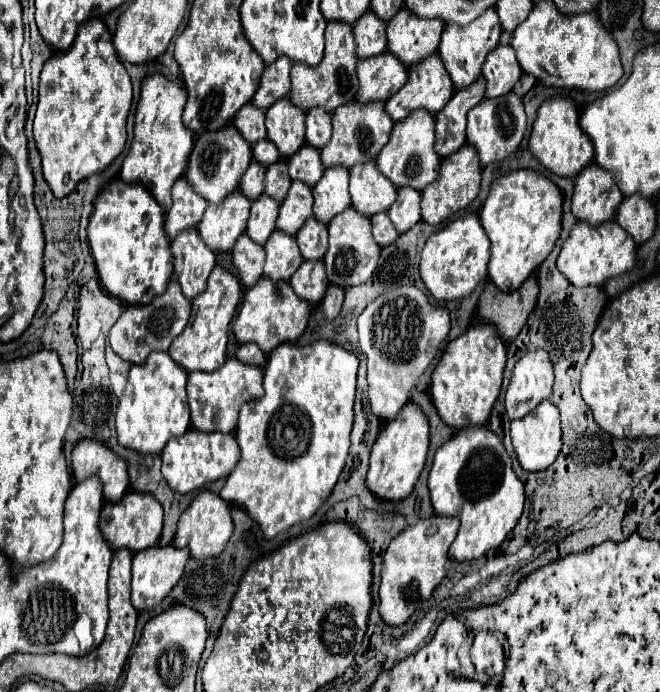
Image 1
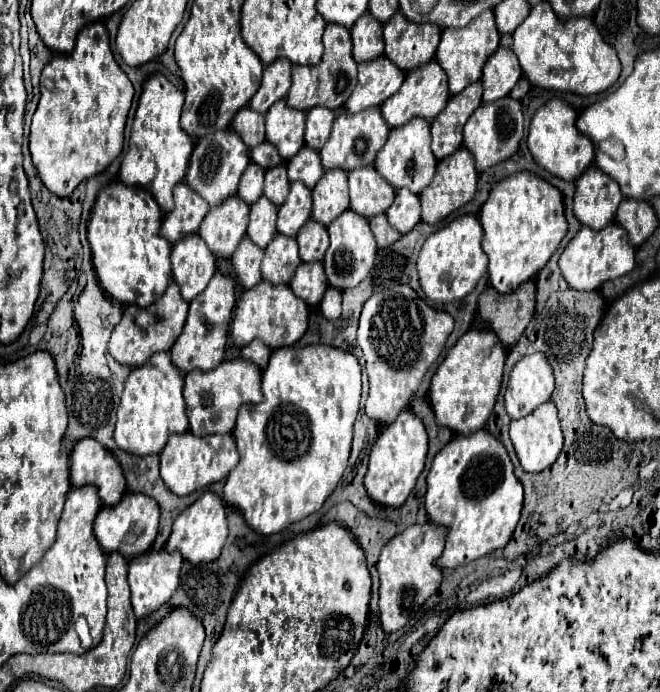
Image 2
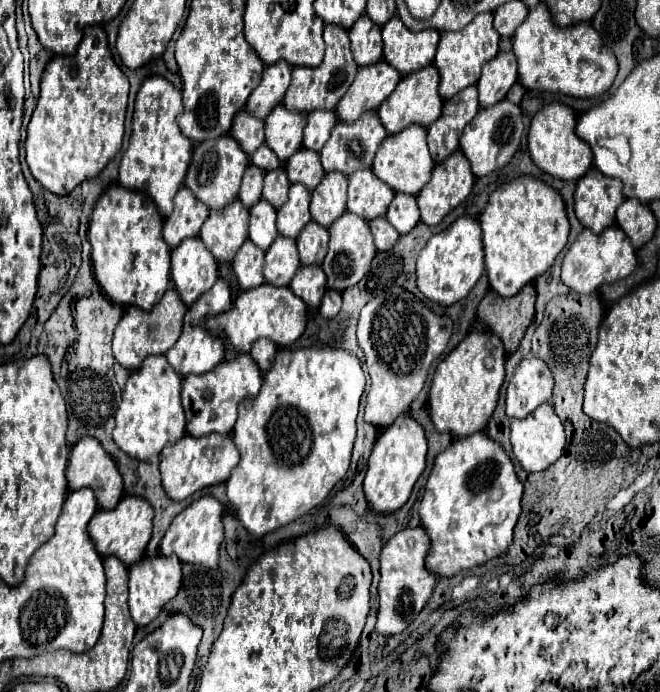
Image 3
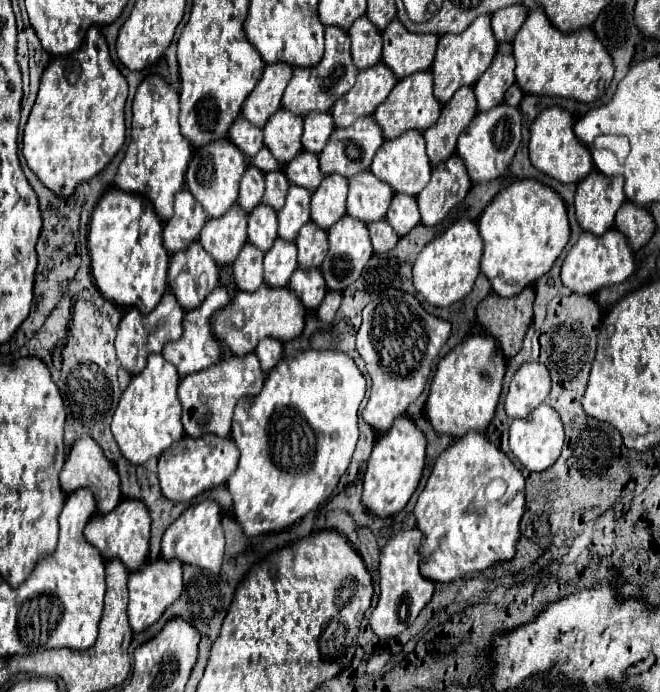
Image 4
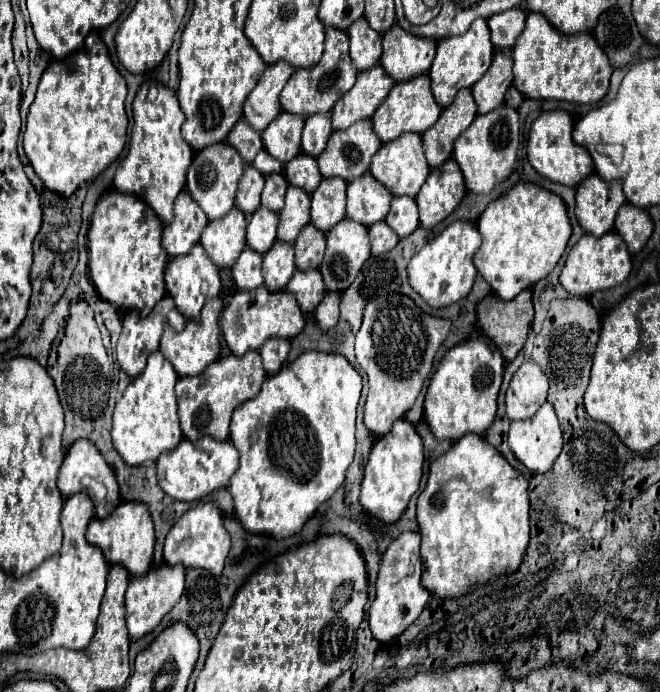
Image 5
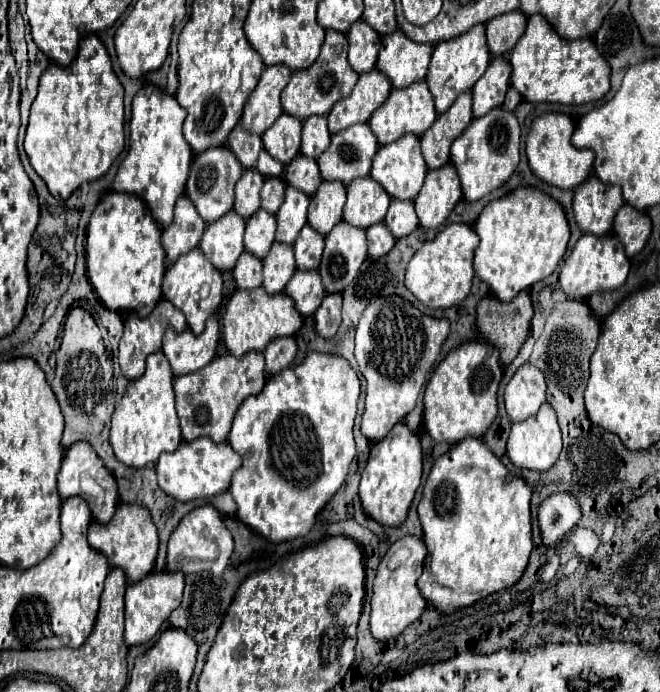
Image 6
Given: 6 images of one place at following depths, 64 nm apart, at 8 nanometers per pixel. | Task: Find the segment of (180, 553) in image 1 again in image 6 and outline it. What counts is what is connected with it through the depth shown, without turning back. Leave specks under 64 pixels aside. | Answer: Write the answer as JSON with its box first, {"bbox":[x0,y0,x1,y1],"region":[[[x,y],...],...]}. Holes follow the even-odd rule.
{"bbox":[124,572,184,646],"region":[[[150,572],[144,580],[130,584],[126,588],[126,632],[124,640],[128,646],[148,642],[162,626],[162,622],[170,616],[174,608],[178,608],[184,590],[184,574],[182,572]]]}

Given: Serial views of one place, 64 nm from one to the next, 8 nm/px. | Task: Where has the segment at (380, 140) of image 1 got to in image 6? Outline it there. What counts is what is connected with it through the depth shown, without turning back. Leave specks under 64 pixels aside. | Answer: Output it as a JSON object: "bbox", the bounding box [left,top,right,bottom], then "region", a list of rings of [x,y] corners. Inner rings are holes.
{"bbox":[318,124,378,184],"region":[[[352,124],[350,128],[332,134],[330,146],[320,154],[318,166],[324,180],[340,180],[350,184],[354,178],[368,176],[372,158],[378,150],[378,140],[370,126]]]}

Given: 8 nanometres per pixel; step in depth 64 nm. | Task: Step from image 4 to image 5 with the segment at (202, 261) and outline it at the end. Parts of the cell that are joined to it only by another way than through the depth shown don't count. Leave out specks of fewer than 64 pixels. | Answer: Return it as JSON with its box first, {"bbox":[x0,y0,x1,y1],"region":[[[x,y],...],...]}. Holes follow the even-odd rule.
{"bbox":[166,244,220,318],"region":[[[196,244],[188,254],[176,256],[168,262],[166,268],[166,290],[174,298],[176,308],[186,316],[186,318],[198,318],[204,302],[208,298],[218,296],[220,292],[220,276],[218,276],[218,266],[208,258],[204,248]]]}

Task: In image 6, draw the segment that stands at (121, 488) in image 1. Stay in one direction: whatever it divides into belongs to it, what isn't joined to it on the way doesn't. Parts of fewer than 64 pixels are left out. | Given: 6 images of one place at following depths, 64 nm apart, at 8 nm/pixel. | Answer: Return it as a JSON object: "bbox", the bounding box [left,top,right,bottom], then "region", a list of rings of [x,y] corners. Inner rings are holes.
{"bbox":[58,442,118,522],"region":[[[76,442],[66,450],[66,456],[62,460],[62,468],[58,472],[58,492],[60,498],[66,500],[70,496],[82,496],[88,500],[92,516],[96,522],[108,522],[112,518],[112,512],[118,506],[118,492],[116,492],[116,480],[104,468],[104,462],[98,458],[96,450],[88,442]]]}

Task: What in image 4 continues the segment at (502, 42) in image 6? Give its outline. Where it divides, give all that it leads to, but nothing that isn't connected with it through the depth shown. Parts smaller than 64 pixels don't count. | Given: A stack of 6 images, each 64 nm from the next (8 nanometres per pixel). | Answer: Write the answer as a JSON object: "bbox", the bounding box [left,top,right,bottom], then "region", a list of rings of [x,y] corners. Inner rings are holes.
{"bbox":[492,4,528,42],"region":[[[512,4],[512,8],[502,8],[492,14],[492,30],[498,42],[512,42],[516,30],[524,24],[528,10],[522,4]]]}

